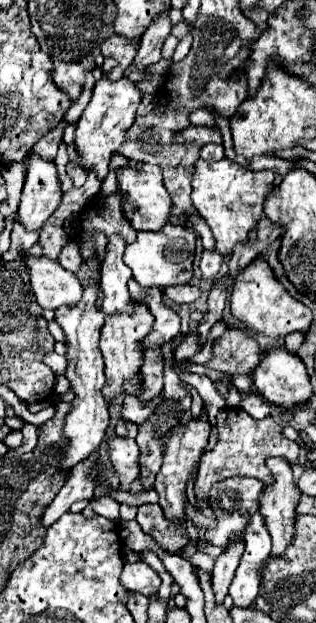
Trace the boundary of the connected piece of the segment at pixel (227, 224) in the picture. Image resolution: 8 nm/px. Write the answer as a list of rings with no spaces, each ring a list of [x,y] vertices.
[[[223,158],[219,162],[199,160],[195,164],[191,200],[199,214],[211,226],[215,248],[223,256],[229,256],[239,242],[247,242],[249,234],[257,228],[259,220],[263,218],[263,204],[275,192],[273,178],[275,174],[271,170],[251,172],[229,158]]]

